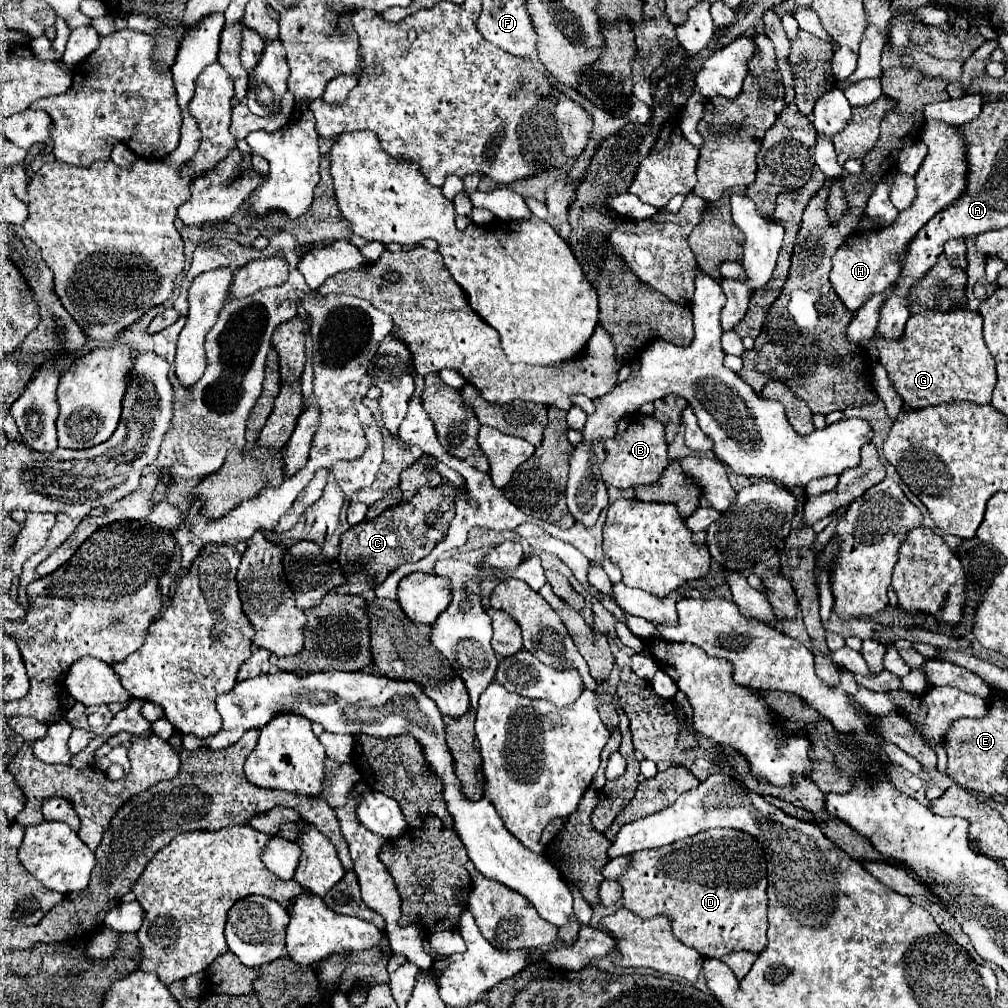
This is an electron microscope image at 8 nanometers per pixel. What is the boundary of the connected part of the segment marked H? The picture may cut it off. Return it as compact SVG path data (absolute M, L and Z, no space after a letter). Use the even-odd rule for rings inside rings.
M928 122L922 130L922 140L928 146L928 154L914 176L916 198L910 208L900 212L896 222L886 228L878 228L872 232L854 232L832 256L830 282L850 312L856 312L874 294L882 292L888 284L894 284L900 278L902 260L908 250L908 244L934 214L946 208L964 190L966 164L962 136L958 134L958 130L944 122Z

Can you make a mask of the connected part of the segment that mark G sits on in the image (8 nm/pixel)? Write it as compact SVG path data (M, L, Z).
M958 308L948 314L942 312L924 312L910 316L906 324L906 332L902 340L878 340L880 348L880 364L888 370L890 380L896 384L904 404L910 408L926 408L936 404L948 404L956 400L974 402L974 404L990 404L992 390L996 384L996 368L992 354L988 352L982 338L982 316L968 308Z

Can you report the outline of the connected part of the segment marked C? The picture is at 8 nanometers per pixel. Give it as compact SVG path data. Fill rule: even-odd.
M444 482L436 488L420 488L412 500L400 502L374 520L366 520L358 526L352 526L340 538L340 556L346 572L346 584L338 586L338 594L362 594L380 586L390 572L400 564L418 562L430 554L430 550L446 536L448 524L454 518L454 502L460 496L460 490L450 482Z

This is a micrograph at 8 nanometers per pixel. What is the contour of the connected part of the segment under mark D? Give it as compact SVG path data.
M710 828L710 830L704 830L704 832L698 832L694 836L688 836L688 838L682 838L682 840L676 840L668 846L662 846L662 848L652 848L652 850L640 850L636 854L630 856L632 858L632 864L628 868L628 872L624 876L618 878L622 890L624 890L624 906L638 914L640 918L650 918L650 916L656 916L656 914L666 914L668 918L672 918L672 928L674 928L674 934L678 936L678 940L682 940L686 946L698 950L704 958L722 958L724 954L728 952L736 952L736 950L750 950L750 952L762 952L762 948L766 946L766 928L768 928L768 922L766 922L766 904L768 904L768 898L766 898L766 858L764 858L764 850L760 846L760 842L742 832L742 830L734 830L734 828Z

